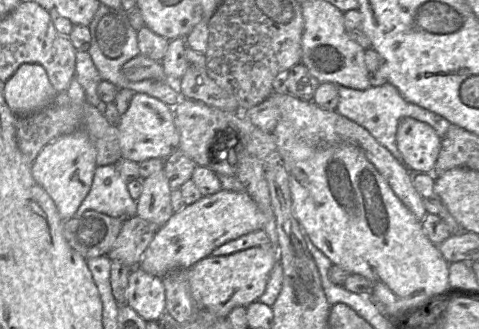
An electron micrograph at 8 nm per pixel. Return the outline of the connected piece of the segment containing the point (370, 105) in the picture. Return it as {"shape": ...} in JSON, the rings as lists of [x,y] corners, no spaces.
{"shape":[[[387,83],[382,86],[370,86],[365,90],[357,90],[338,85],[339,101],[336,111],[365,128],[383,147],[385,147],[401,164],[405,164],[398,150],[396,134],[399,121],[411,117],[429,124],[442,138],[450,127],[450,122],[444,117],[410,103],[403,98],[396,87]]]}

